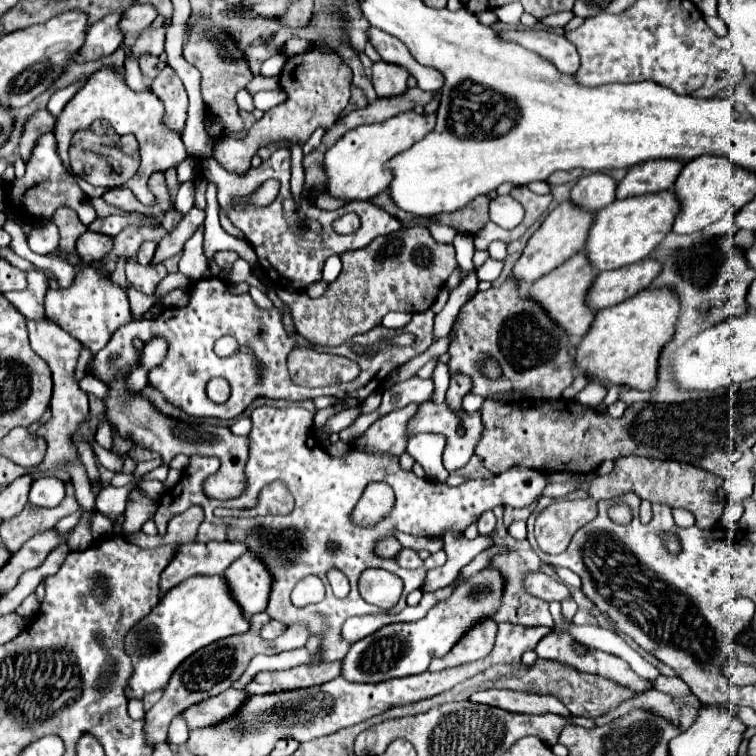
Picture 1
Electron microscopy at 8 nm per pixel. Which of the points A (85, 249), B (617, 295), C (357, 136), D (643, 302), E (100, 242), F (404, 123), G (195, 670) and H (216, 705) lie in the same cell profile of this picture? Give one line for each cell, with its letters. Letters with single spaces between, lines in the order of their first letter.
A E
B
C F
D
G
H

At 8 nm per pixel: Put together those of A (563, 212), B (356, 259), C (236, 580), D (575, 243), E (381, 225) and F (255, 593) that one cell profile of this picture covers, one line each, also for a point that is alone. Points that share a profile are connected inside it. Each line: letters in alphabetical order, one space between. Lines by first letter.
A D
B
C F
E

